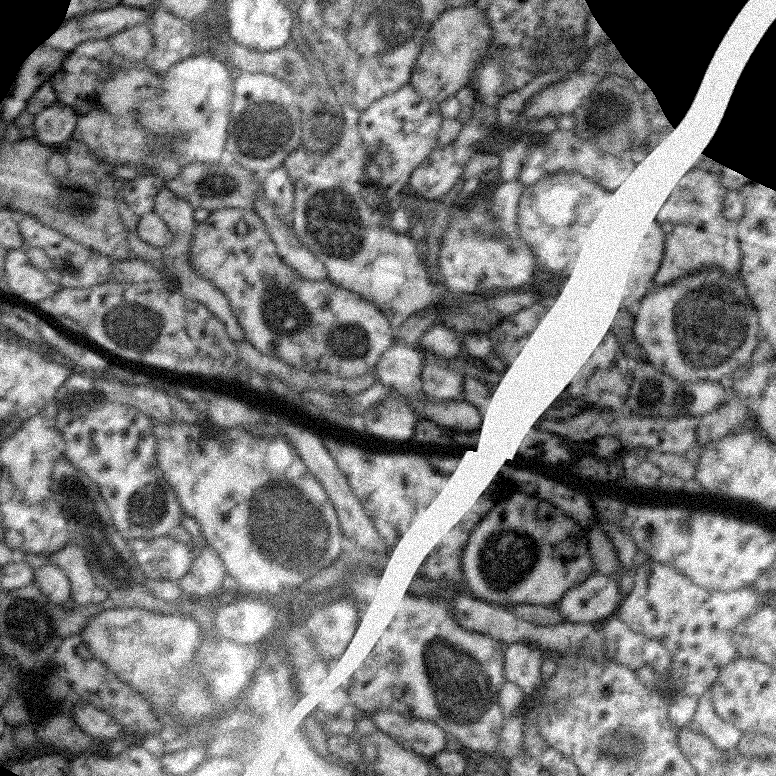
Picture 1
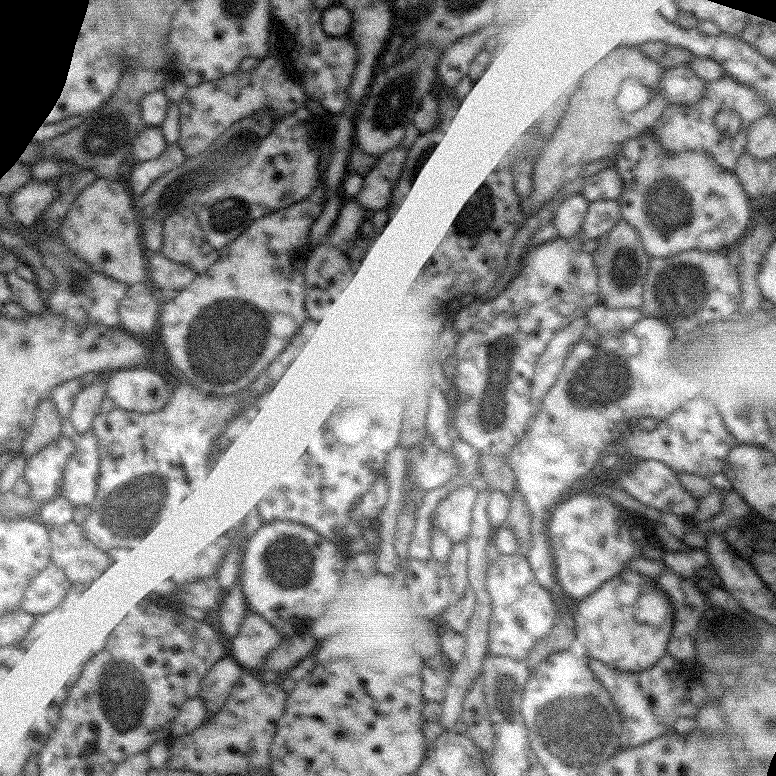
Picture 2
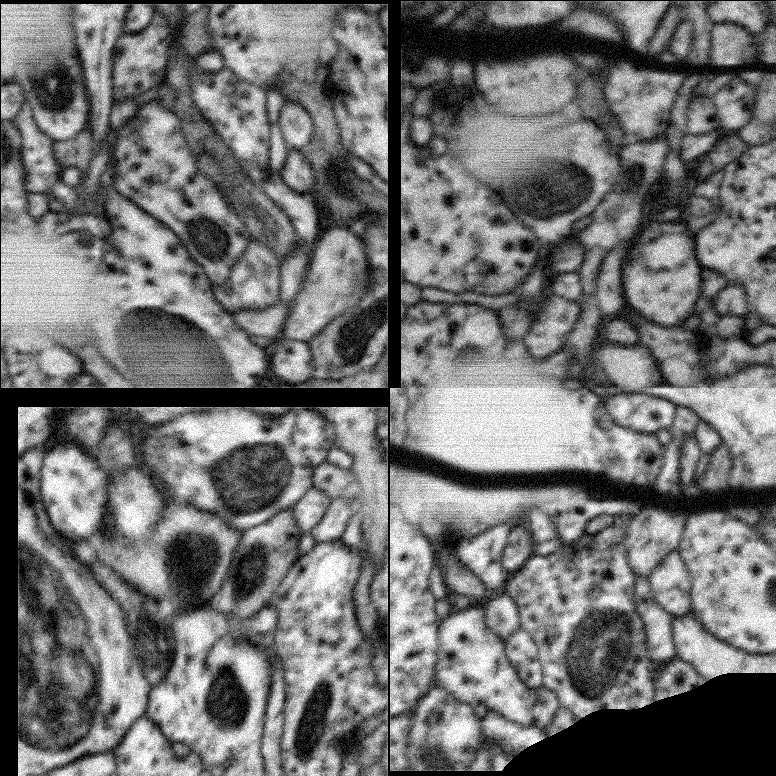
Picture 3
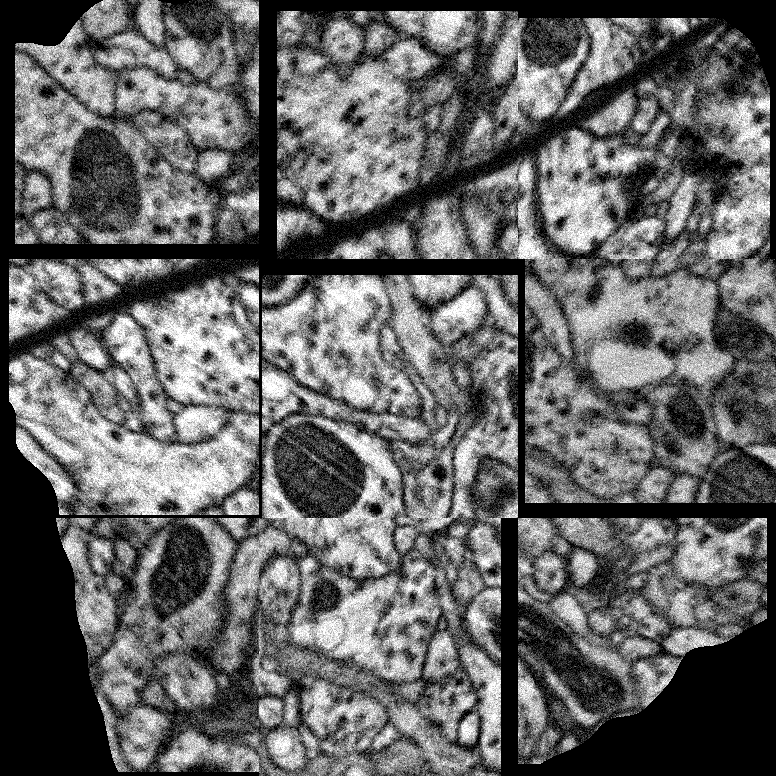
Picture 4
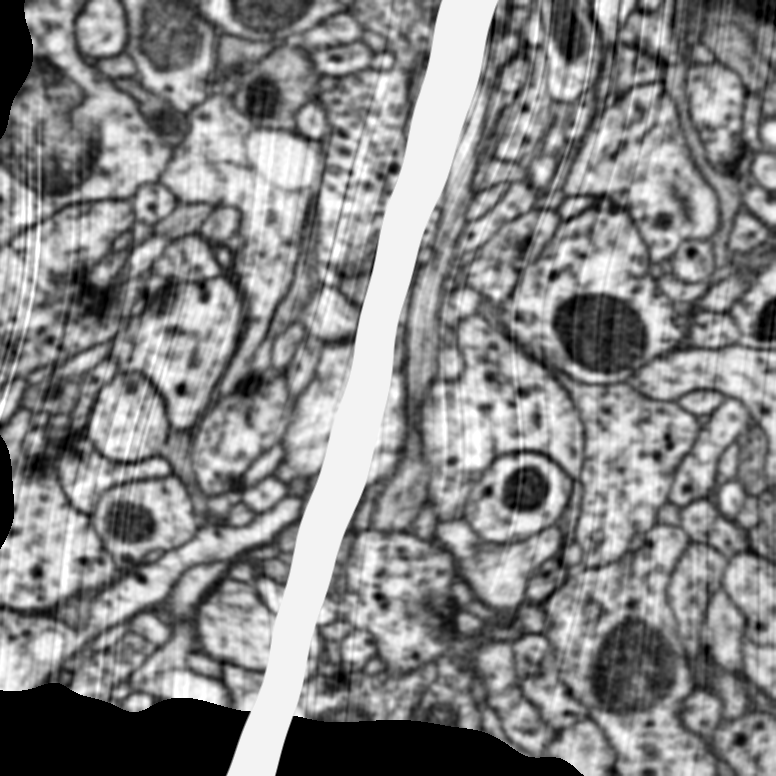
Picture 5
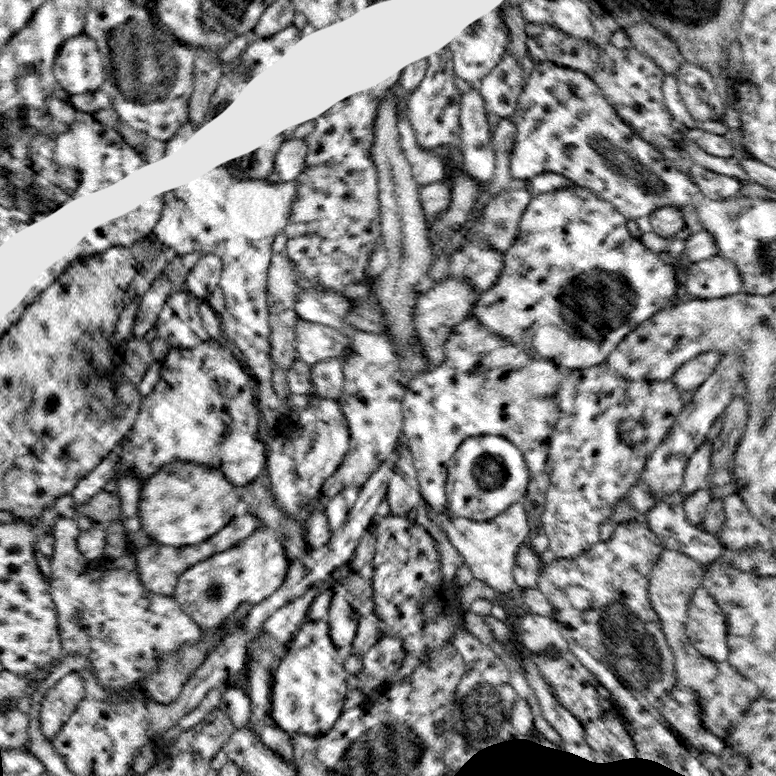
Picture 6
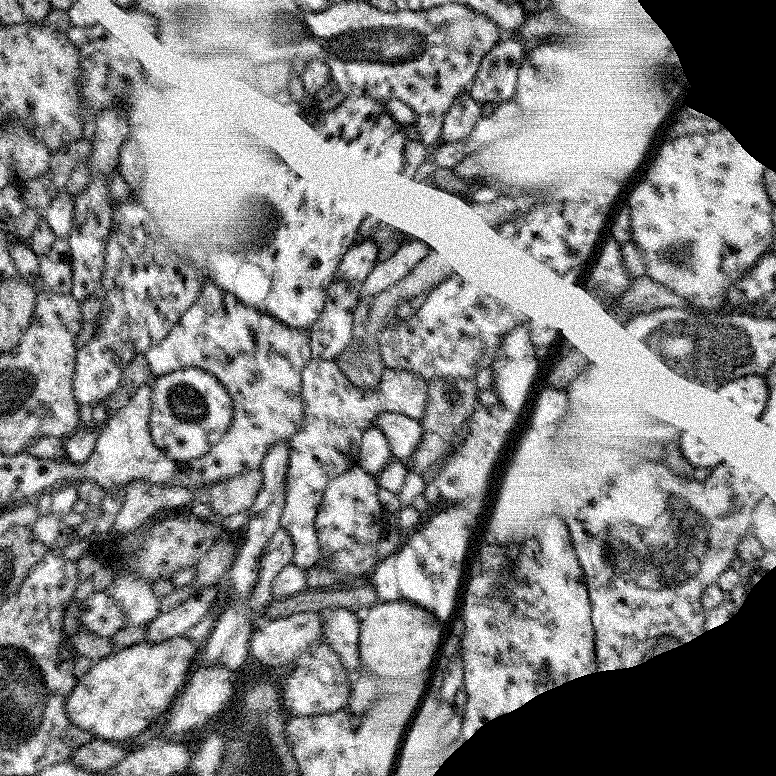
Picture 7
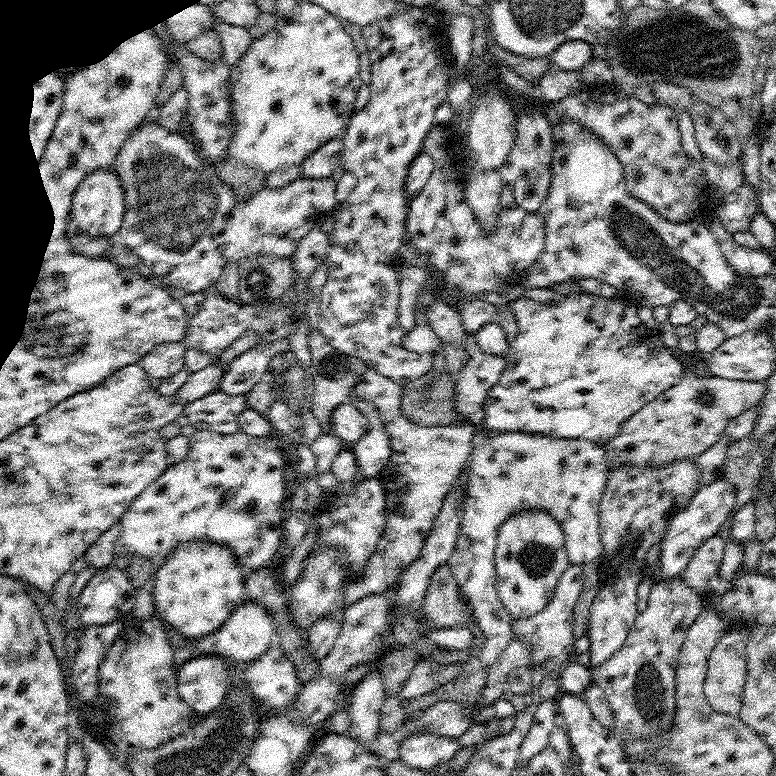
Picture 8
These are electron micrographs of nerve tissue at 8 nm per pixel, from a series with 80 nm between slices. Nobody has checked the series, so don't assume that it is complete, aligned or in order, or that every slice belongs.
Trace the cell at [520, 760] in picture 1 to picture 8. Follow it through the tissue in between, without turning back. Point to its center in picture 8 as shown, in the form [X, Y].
[727, 673]

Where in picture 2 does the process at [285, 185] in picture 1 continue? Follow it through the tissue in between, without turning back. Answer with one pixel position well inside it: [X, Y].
[609, 322]

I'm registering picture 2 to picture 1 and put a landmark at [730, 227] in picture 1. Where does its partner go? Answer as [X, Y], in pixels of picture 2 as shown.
[666, 734]

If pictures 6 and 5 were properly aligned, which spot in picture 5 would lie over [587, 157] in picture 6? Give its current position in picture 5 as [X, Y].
[640, 179]

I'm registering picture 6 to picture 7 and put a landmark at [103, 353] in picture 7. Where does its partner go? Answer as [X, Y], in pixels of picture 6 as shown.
[576, 515]

